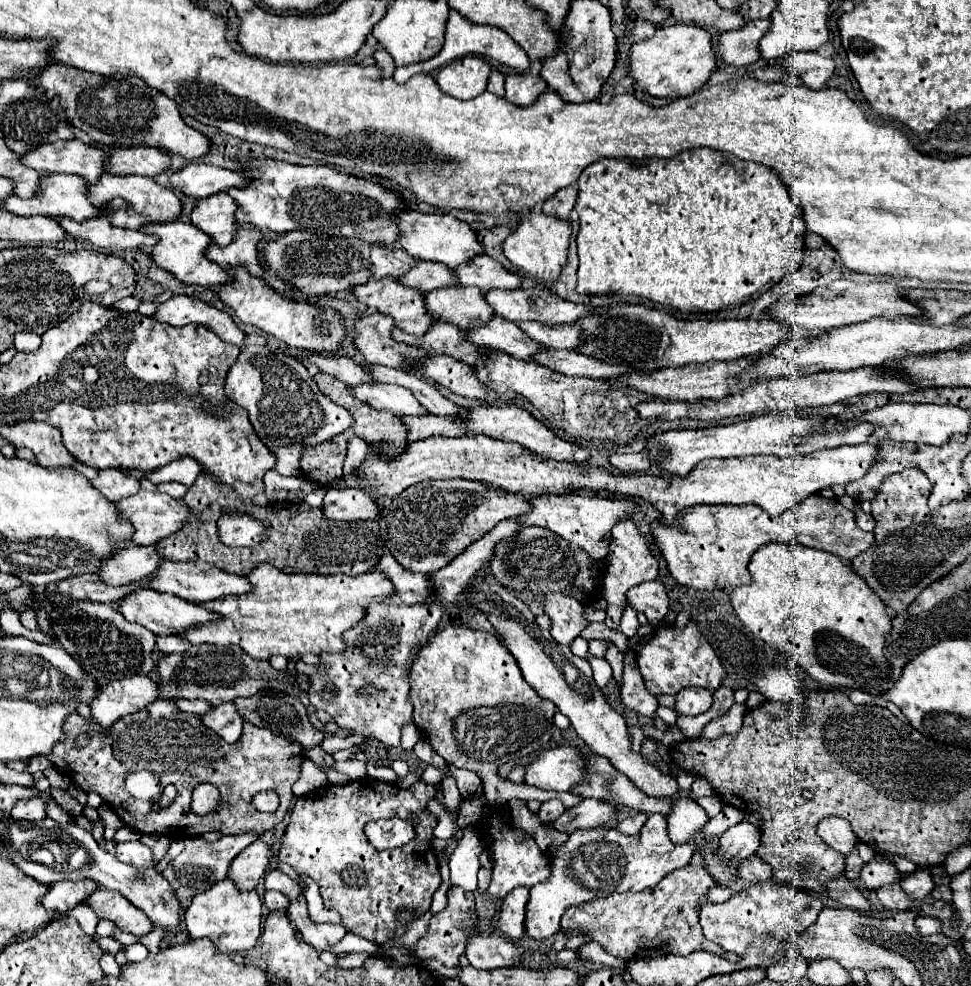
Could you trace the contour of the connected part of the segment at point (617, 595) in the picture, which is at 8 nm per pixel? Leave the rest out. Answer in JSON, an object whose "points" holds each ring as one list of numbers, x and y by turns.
{"points":[[621,519,611,529,611,535,615,541,609,545,609,553,605,557,607,569,605,569,605,579,603,579,603,583,605,583,603,595,605,595,605,599,609,599,609,611,607,611,607,619,605,619,605,625,609,629,617,629,617,625,621,621,621,615,625,609,625,607,621,607,621,603,625,603,625,591,633,585,639,585,643,581,653,581,657,577,657,567,659,567,657,559,651,555,649,547,645,545,645,539,641,535,633,537,633,531,637,531,637,527,629,519]]}

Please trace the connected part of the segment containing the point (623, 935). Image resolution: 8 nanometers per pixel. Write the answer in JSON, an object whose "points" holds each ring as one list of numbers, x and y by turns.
{"points":[[685,865,683,869,675,869,667,877,663,877,661,883,657,883,651,889,643,889,639,893,611,893,601,899,593,899,587,903,581,903,577,907,569,907,561,917,561,927,565,927,569,933,581,931,595,937,595,941,611,955,623,957,625,961,631,959,643,959,653,955,689,955,691,951,703,949,715,953,731,961,740,961,741,956,736,953,727,953,715,943,707,940,701,927,699,927,699,901,701,897,715,885,713,877,705,873,703,865]]}

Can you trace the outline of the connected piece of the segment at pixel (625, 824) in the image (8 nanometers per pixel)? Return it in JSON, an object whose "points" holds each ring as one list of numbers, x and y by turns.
{"points":[[633,815,633,817,627,817,625,821,617,823,615,829,617,829,619,833,623,833,623,835,635,837,635,835,639,835,639,831,641,831,643,823,647,821,647,817,649,817,649,815]]}

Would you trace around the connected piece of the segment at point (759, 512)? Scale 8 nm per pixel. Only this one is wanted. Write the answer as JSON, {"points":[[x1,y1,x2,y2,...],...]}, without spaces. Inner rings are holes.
{"points":[[693,505,677,513,671,527,665,521,651,523,651,533,655,545,667,561,669,573,681,585,725,591,751,583,747,563,751,555,767,543,801,543,805,547,825,549,845,559,857,557,873,543,873,533,861,531,855,523,855,513,841,505,837,505,831,519,809,521,799,521,789,513,773,517,757,505]]}

